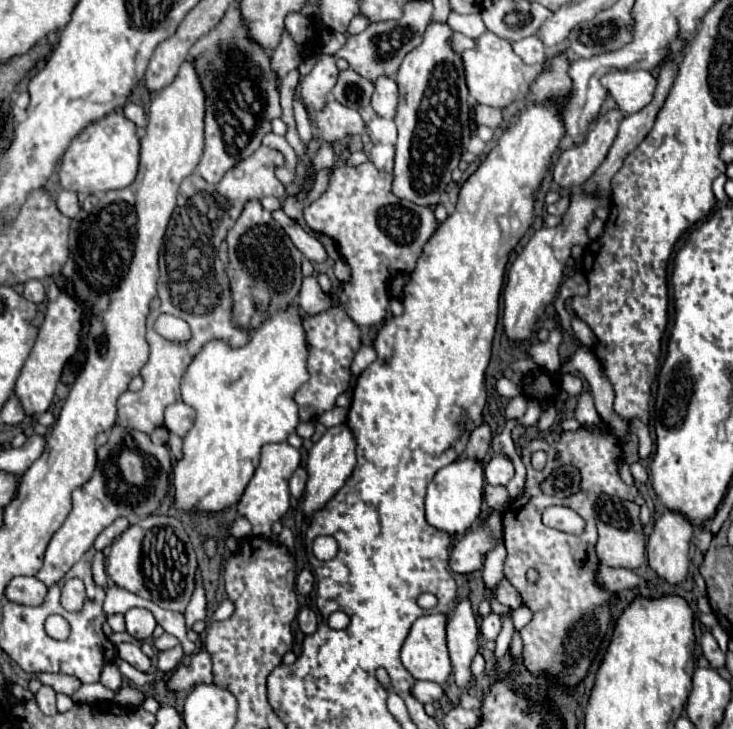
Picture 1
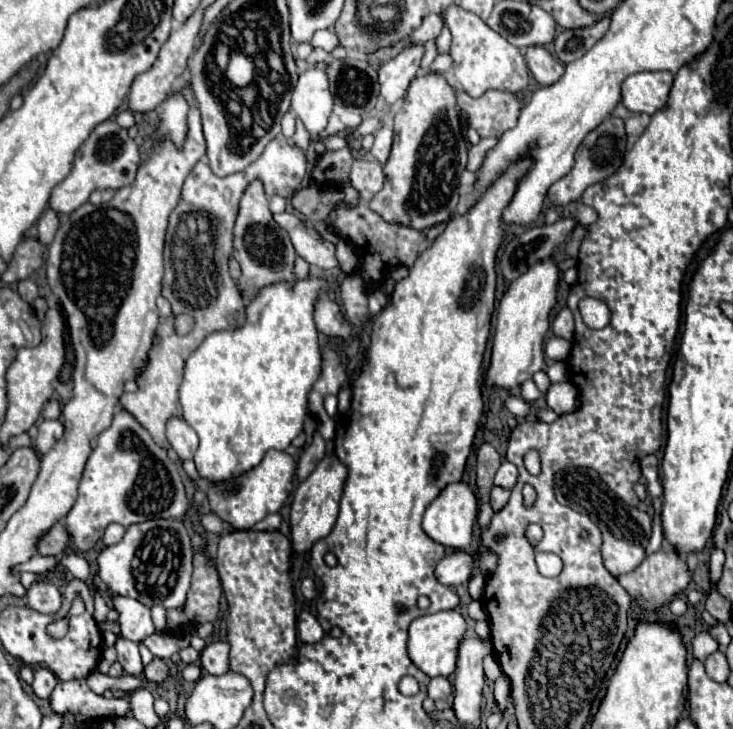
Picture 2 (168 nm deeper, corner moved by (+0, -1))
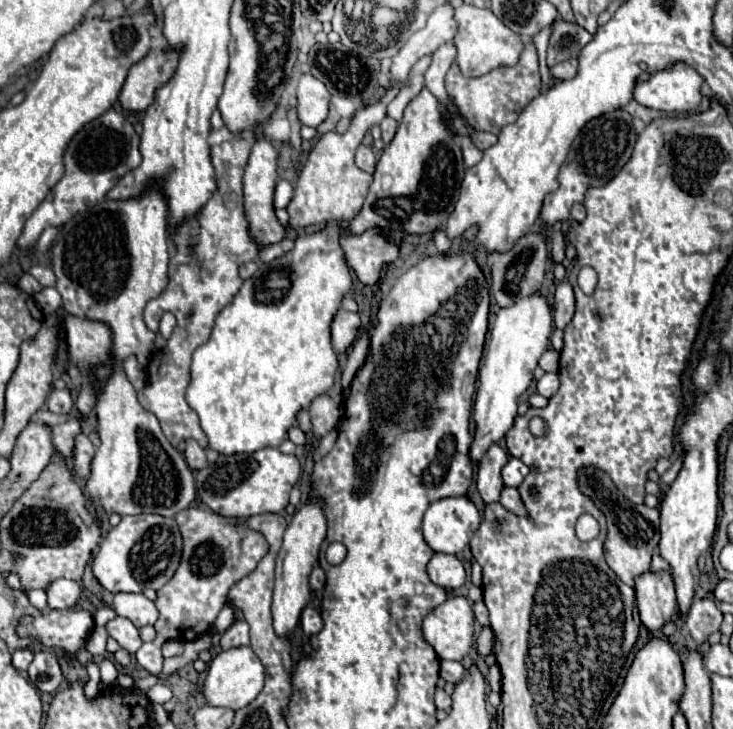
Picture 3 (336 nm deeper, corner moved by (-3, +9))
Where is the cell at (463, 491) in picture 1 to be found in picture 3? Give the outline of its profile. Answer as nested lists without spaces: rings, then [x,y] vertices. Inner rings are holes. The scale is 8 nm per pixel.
[[[449,497],[429,505],[423,537],[435,553],[459,555],[479,529],[481,515],[469,497]]]

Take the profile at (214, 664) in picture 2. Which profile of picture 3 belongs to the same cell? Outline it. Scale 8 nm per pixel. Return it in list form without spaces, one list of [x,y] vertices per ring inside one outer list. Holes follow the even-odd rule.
[[[235,621],[221,635],[221,647],[231,649],[231,647],[241,647],[241,645],[249,645],[249,625],[245,621]]]

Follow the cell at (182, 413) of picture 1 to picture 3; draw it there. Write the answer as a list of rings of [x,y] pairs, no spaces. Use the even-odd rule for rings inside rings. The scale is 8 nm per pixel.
[[[187,439],[185,461],[187,461],[187,465],[189,465],[193,471],[197,471],[197,469],[203,469],[205,465],[209,465],[209,463],[207,463],[205,449],[201,449],[201,447],[199,447],[199,443],[197,443],[197,441],[193,441],[193,439]]]

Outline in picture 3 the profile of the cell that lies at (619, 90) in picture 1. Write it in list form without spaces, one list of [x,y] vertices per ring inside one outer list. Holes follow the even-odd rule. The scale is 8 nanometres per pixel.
[[[677,63],[673,69],[655,73],[649,81],[639,83],[635,87],[635,101],[649,109],[657,109],[663,113],[679,113],[679,115],[695,113],[703,99],[703,93],[701,93],[703,83],[705,83],[705,79],[695,69],[689,69],[689,65],[685,65],[685,63]]]

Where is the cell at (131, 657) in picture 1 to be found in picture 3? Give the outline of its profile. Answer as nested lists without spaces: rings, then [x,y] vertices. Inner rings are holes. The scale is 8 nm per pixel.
[[[115,617],[113,621],[109,621],[107,625],[105,625],[105,629],[107,629],[107,633],[109,633],[109,637],[113,637],[123,649],[127,649],[131,655],[141,647],[141,637],[139,637],[139,631],[137,631],[137,627],[129,621],[129,619],[125,619],[125,617]]]

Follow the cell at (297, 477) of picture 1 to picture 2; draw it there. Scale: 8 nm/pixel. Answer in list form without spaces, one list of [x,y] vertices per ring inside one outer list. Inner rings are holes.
[[[320,433],[314,435],[314,441],[302,451],[300,455],[300,461],[298,461],[298,471],[296,471],[296,477],[298,481],[304,481],[312,469],[318,465],[318,461],[326,455],[326,441],[322,439]]]

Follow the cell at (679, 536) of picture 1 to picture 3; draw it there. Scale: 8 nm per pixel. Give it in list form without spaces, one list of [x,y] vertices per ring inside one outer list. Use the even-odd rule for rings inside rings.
[[[669,571],[643,573],[641,577],[637,577],[635,595],[637,595],[641,623],[649,631],[657,631],[665,623],[675,619],[677,599],[675,599],[673,577]]]

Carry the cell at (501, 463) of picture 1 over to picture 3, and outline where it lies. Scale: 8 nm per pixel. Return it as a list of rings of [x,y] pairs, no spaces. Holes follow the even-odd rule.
[[[509,457],[507,465],[503,467],[503,483],[507,487],[519,487],[527,473],[529,473],[529,467],[525,463],[521,463],[515,457]]]

